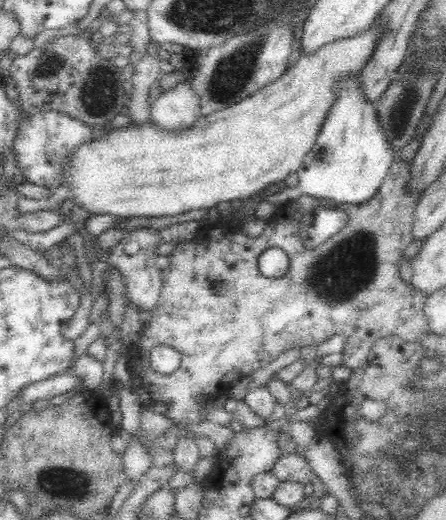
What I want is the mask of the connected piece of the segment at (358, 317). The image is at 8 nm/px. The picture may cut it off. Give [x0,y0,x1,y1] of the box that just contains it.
[125,158,430,428]

